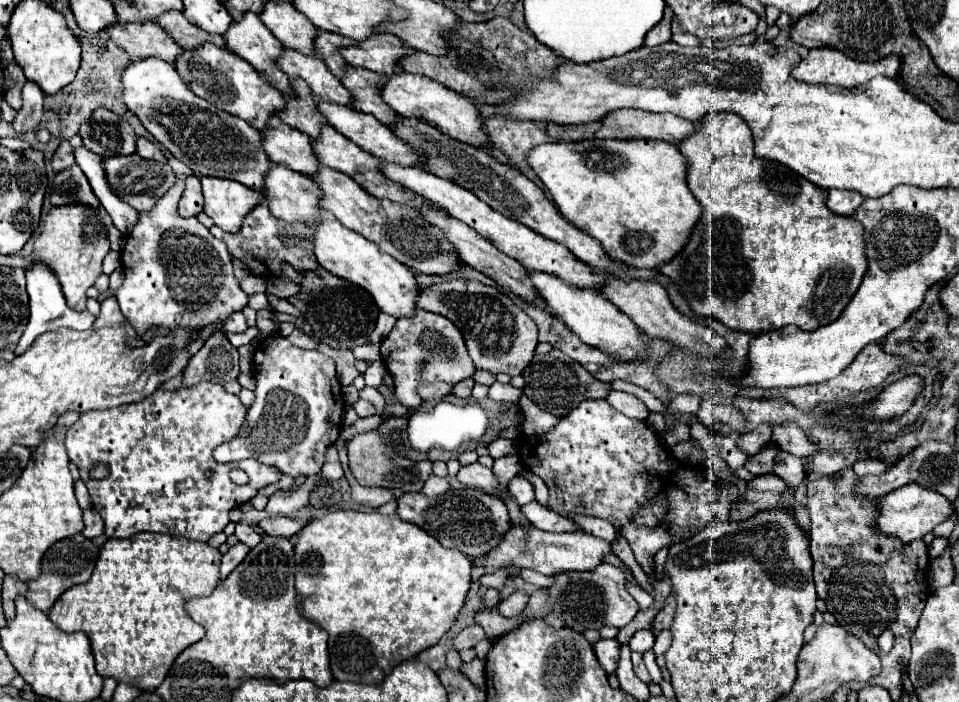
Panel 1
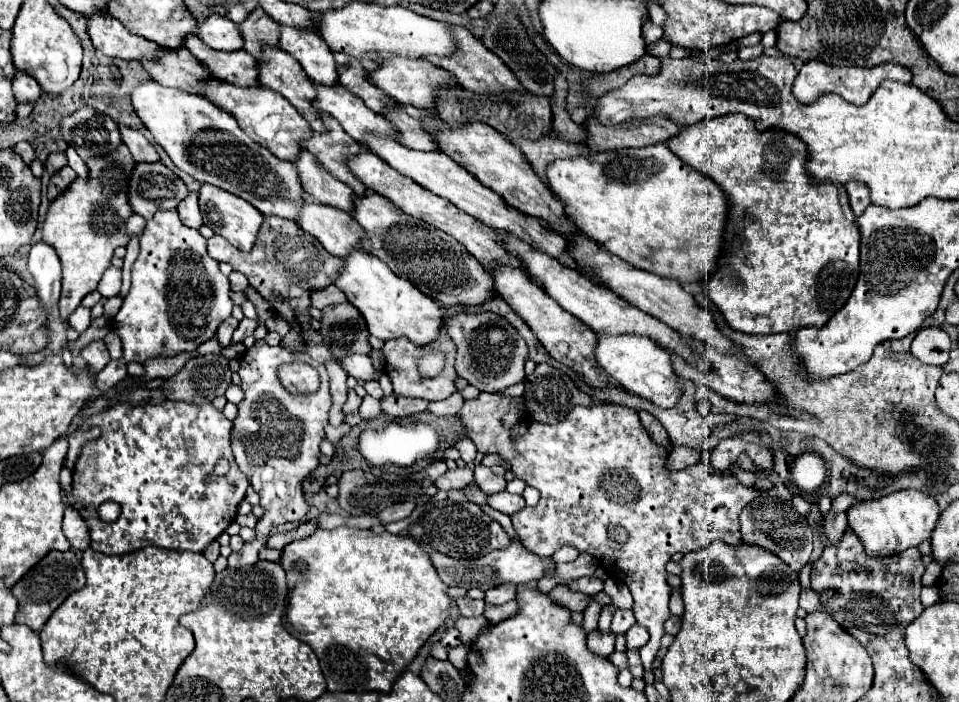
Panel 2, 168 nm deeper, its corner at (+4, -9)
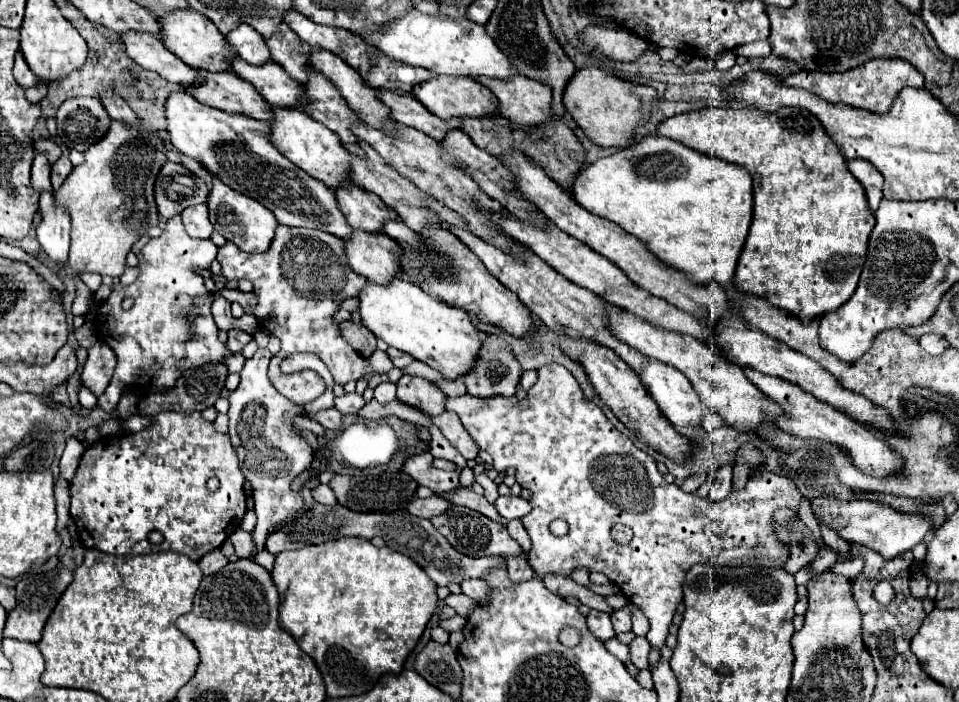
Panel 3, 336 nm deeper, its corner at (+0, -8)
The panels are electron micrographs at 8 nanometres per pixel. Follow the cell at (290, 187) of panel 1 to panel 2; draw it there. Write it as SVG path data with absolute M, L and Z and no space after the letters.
M304 199L300 203L296 225L318 239L322 247L332 255L348 255L348 251L360 247L360 239L364 237L362 227L346 211L338 211L336 207L328 207L322 203L314 203Z

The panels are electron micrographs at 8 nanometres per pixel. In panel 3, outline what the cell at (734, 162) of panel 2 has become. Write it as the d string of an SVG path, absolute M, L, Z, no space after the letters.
M702 108L702 110L694 110L694 112L684 112L684 114L676 114L676 118L668 118L658 126L658 134L668 136L672 140L682 142L688 148L694 148L698 152L706 152L712 154L716 158L722 158L726 162L734 162L744 166L754 180L754 218L752 218L752 226L750 226L750 234L746 238L742 256L738 260L738 268L736 268L736 286L744 292L750 294L758 294L766 300L770 300L774 306L792 312L794 316L798 316L802 322L812 322L816 320L820 314L826 312L834 312L838 310L856 290L858 286L858 278L866 260L866 246L868 246L868 238L870 232L876 224L876 218L868 206L868 198L864 194L864 188L860 186L860 182L856 182L856 178L850 174L850 170L846 168L846 160L840 154L838 146L832 142L832 138L828 138L828 132L824 130L824 126L820 126L820 122L816 122L816 116L812 116L808 110L796 110L796 108L780 108L774 114L764 114L760 110L752 110L752 108Z

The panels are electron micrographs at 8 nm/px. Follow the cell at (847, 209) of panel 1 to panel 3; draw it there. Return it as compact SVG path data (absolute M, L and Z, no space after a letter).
M854 158L854 160L848 160L848 170L858 178L858 182L864 186L866 190L866 196L868 196L868 202L870 202L870 208L872 210L878 210L878 204L882 200L882 184L884 184L884 178L882 174L868 162L862 162L862 158Z

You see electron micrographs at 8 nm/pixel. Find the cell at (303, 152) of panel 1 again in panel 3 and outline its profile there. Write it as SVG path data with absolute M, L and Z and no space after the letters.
M350 186L350 190L334 190L334 194L342 214L352 228L382 234L382 222L388 218L398 218L394 210L388 210L384 202L380 202L380 198L368 190Z

